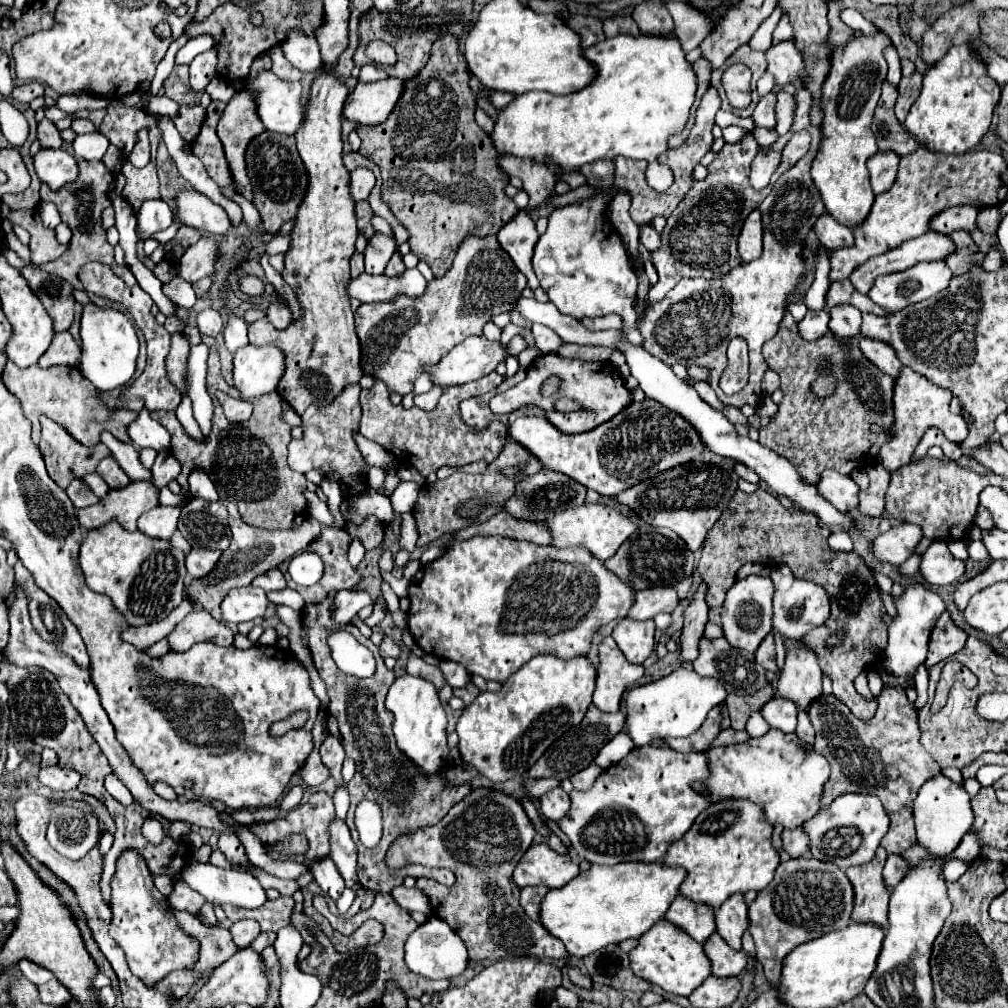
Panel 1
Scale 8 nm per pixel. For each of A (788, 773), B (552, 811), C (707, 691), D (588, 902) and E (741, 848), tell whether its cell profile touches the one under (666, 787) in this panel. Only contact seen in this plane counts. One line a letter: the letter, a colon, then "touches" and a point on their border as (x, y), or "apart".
A: touches (703, 779)
B: touches (567, 809)
C: touches (642, 746)
D: touches (626, 861)
E: touches (684, 834)

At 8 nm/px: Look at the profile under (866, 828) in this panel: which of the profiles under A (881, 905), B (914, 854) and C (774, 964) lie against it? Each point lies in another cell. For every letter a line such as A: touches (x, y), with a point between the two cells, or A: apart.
A: touches (863, 863)
B: apart
C: touches (826, 861)

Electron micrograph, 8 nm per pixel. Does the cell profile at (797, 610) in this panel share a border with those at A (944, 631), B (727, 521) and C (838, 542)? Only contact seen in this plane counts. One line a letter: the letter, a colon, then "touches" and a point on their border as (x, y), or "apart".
A: apart
B: touches (829, 613)
C: apart

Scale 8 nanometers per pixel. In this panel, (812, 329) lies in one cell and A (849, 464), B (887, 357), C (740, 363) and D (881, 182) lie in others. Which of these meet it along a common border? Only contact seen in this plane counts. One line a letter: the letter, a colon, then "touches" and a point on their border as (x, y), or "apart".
A: touches (804, 338)
B: apart
C: apart
D: apart

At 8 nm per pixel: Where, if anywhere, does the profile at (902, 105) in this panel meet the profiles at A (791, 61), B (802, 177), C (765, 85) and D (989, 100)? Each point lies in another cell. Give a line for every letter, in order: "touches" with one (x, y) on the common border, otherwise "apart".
A: apart
B: apart
C: apart
D: touches (915, 99)

